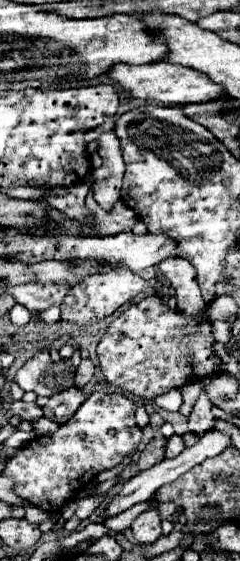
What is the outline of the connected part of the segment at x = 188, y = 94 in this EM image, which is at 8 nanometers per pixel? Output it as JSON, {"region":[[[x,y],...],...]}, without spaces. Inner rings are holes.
{"region":[[[158,61],[158,63],[146,63],[146,65],[114,65],[114,69],[110,69],[106,73],[112,81],[116,81],[130,97],[134,99],[146,99],[150,103],[156,105],[186,105],[186,103],[204,103],[204,101],[212,101],[218,99],[220,95],[224,95],[224,89],[216,83],[212,83],[204,73],[190,69],[190,67],[182,67],[182,65],[172,65],[166,61]]]}

